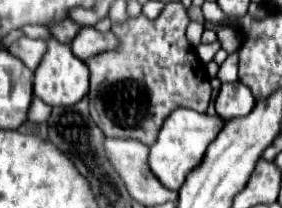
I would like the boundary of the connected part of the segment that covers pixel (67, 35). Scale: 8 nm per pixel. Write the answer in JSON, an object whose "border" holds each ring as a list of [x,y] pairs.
{"border":[[[64,20],[64,22],[60,22],[60,24],[52,24],[50,26],[50,32],[52,32],[52,36],[56,36],[56,40],[60,40],[62,44],[70,44],[76,36],[78,36],[78,32],[80,32],[82,28],[80,28],[80,24],[76,24],[74,20]]]}

